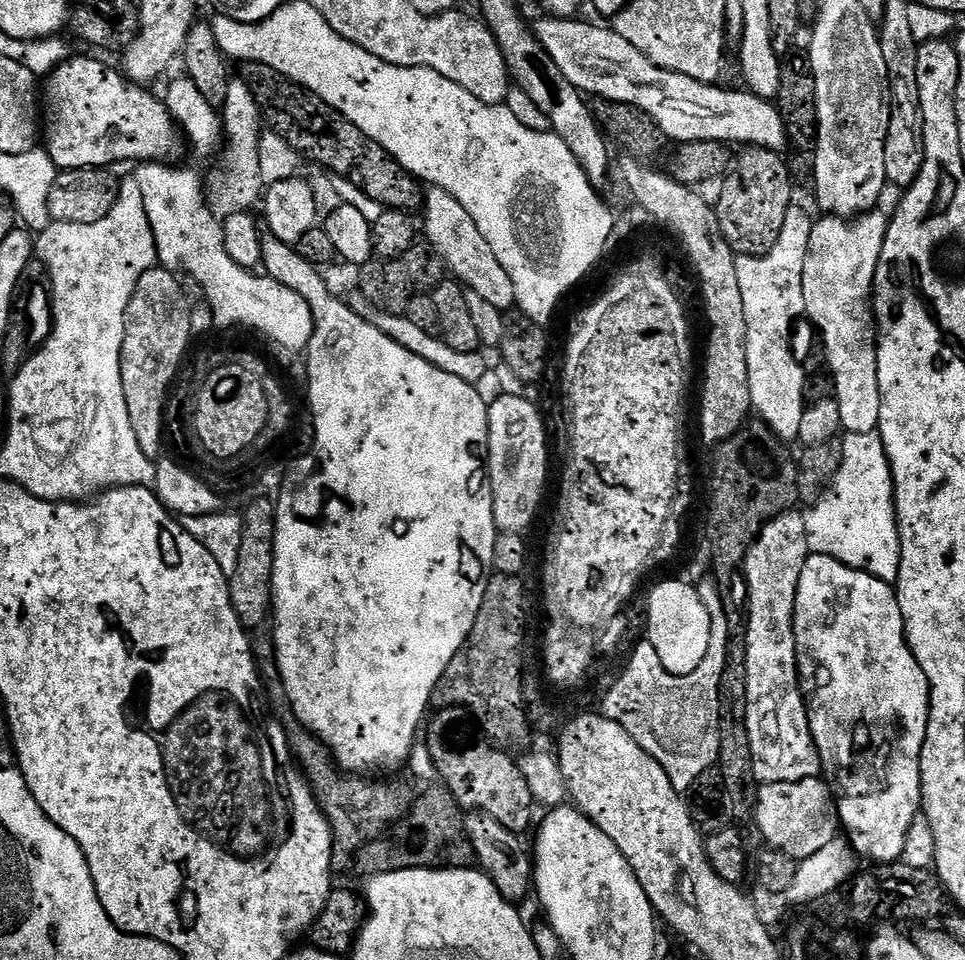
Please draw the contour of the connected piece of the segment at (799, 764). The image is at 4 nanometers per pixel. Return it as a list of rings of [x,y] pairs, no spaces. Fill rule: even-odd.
[[[793,510],[771,520],[744,559],[744,575],[748,577],[748,634],[744,637],[746,730],[750,734],[754,774],[761,785],[811,780],[822,772],[800,686],[794,638],[798,578],[809,554],[806,522],[799,511]]]

